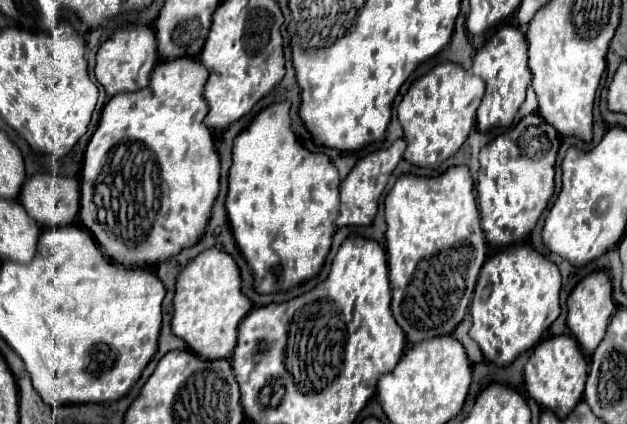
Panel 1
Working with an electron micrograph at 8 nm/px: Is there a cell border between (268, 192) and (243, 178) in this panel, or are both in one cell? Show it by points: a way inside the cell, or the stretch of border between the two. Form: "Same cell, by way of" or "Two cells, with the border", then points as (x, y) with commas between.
Same cell, by way of (250, 174)

